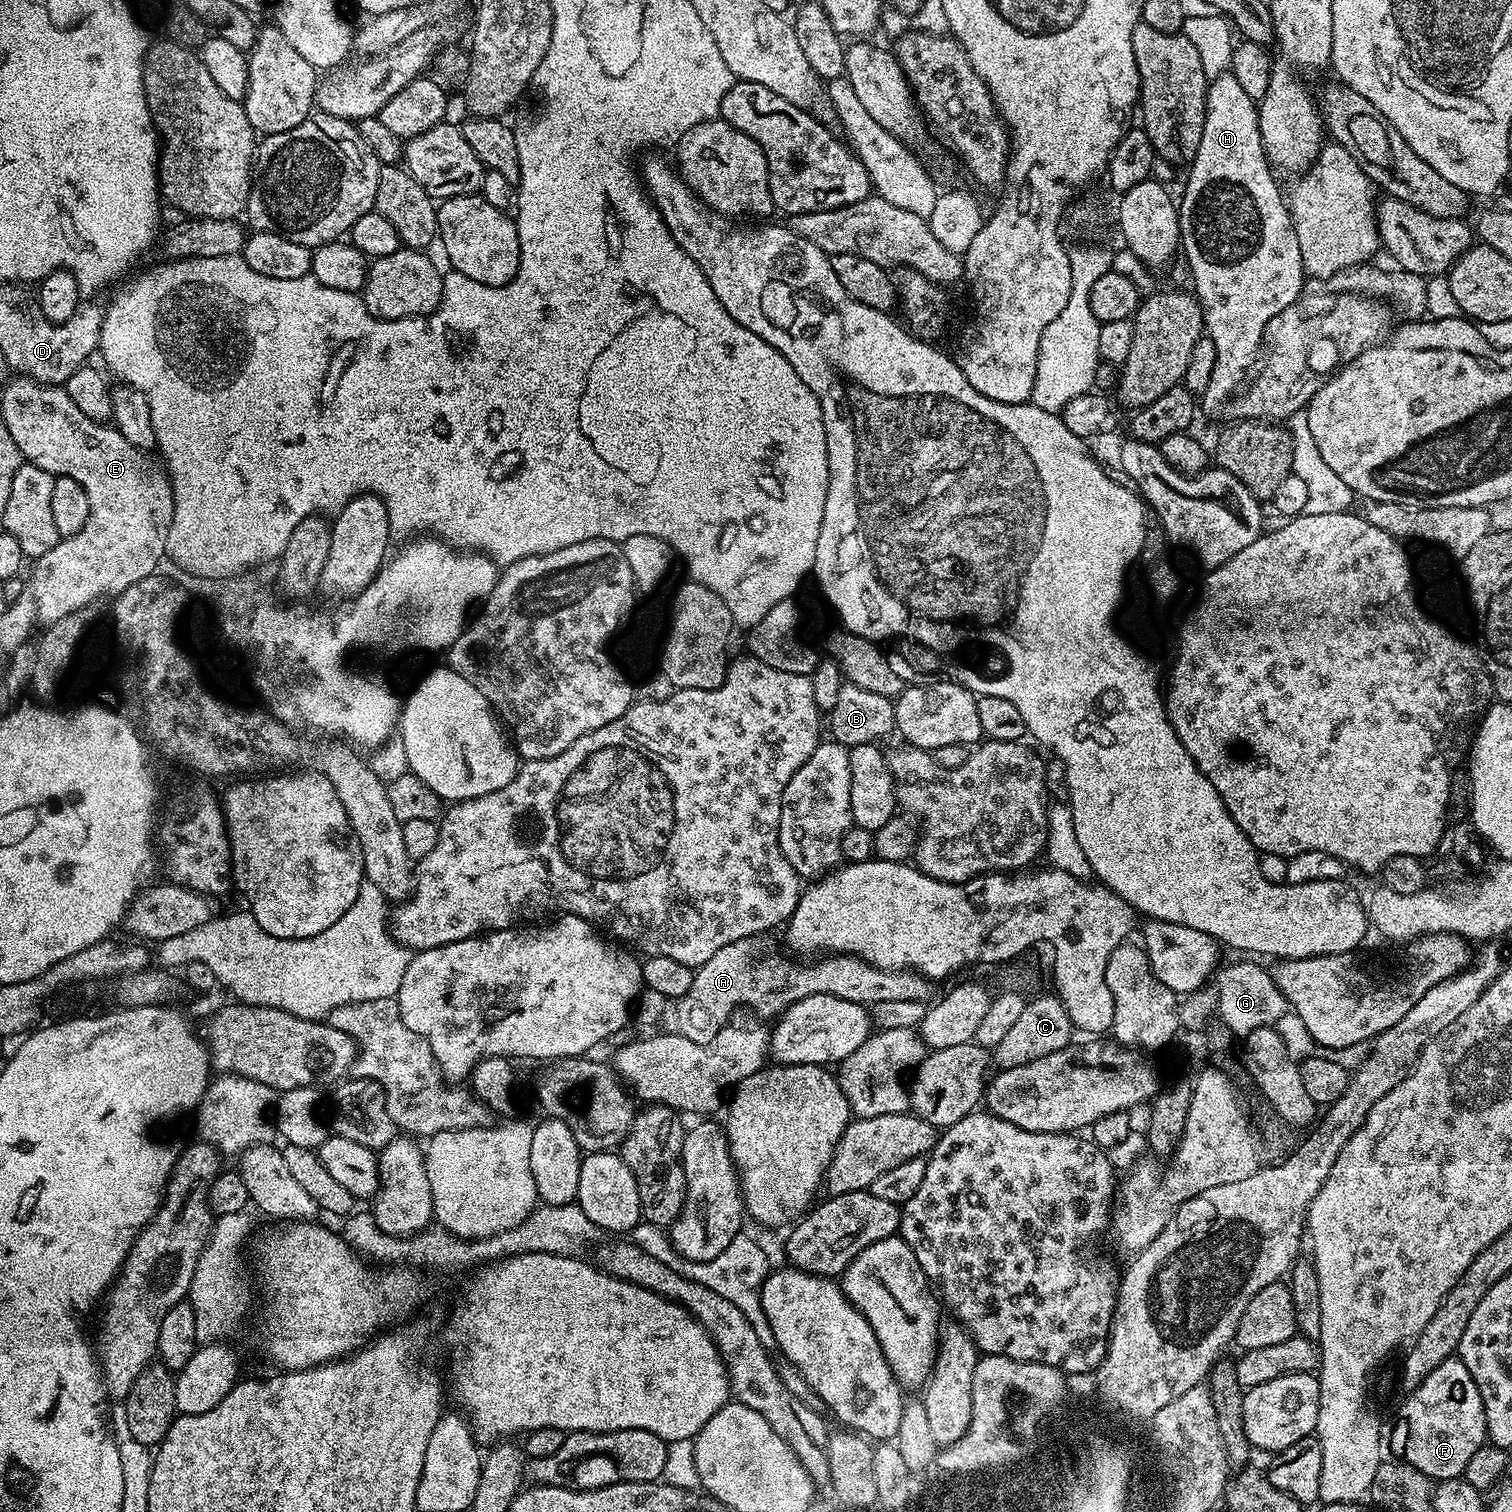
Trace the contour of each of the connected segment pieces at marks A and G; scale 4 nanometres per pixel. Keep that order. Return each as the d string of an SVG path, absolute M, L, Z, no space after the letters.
M739 940L730 942L730 946L722 946L722 950L718 950L718 954L710 958L710 962L700 965L693 971L690 990L686 990L682 998L671 1001L664 1009L663 1031L674 1036L690 1038L690 1042L705 1044L710 1042L710 1038L714 1038L714 1034L718 1034L718 1030L732 1019L737 1010L747 1010L761 1018L769 1018L768 1016L776 1018L794 1002L814 994L830 994L834 998L842 998L846 1002L865 1006L898 999L924 1002L928 1000L927 996L931 994L933 988L925 977L911 970L881 970L851 954L828 954L820 958L825 960L818 961L813 968L803 968L800 964L791 964L784 956L756 956L759 952L759 946L752 940Z
M1249 961L1223 965L1214 976L1217 1017L1220 1016L1219 1021L1225 1028L1240 1038L1256 1029L1277 1025L1277 1021L1289 1011L1288 1000L1282 994L1271 973L1266 968L1264 970L1254 964L1255 961Z

